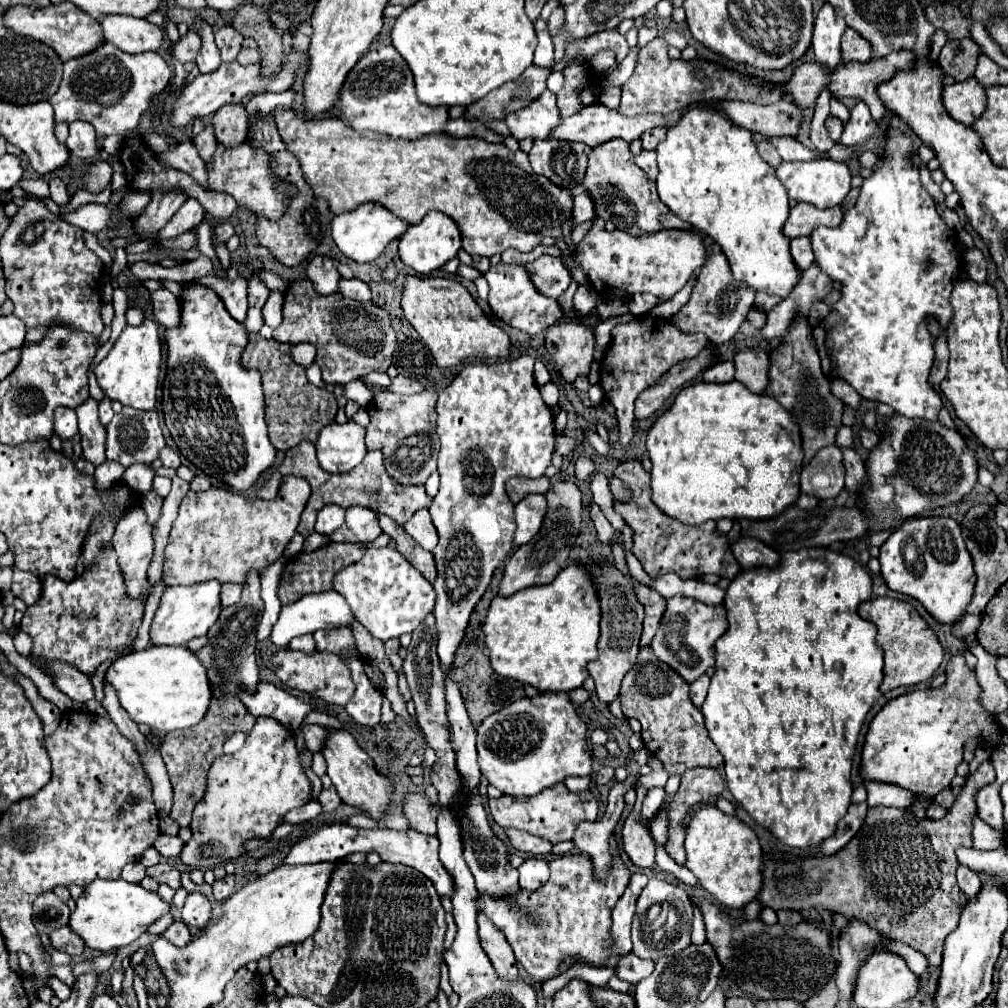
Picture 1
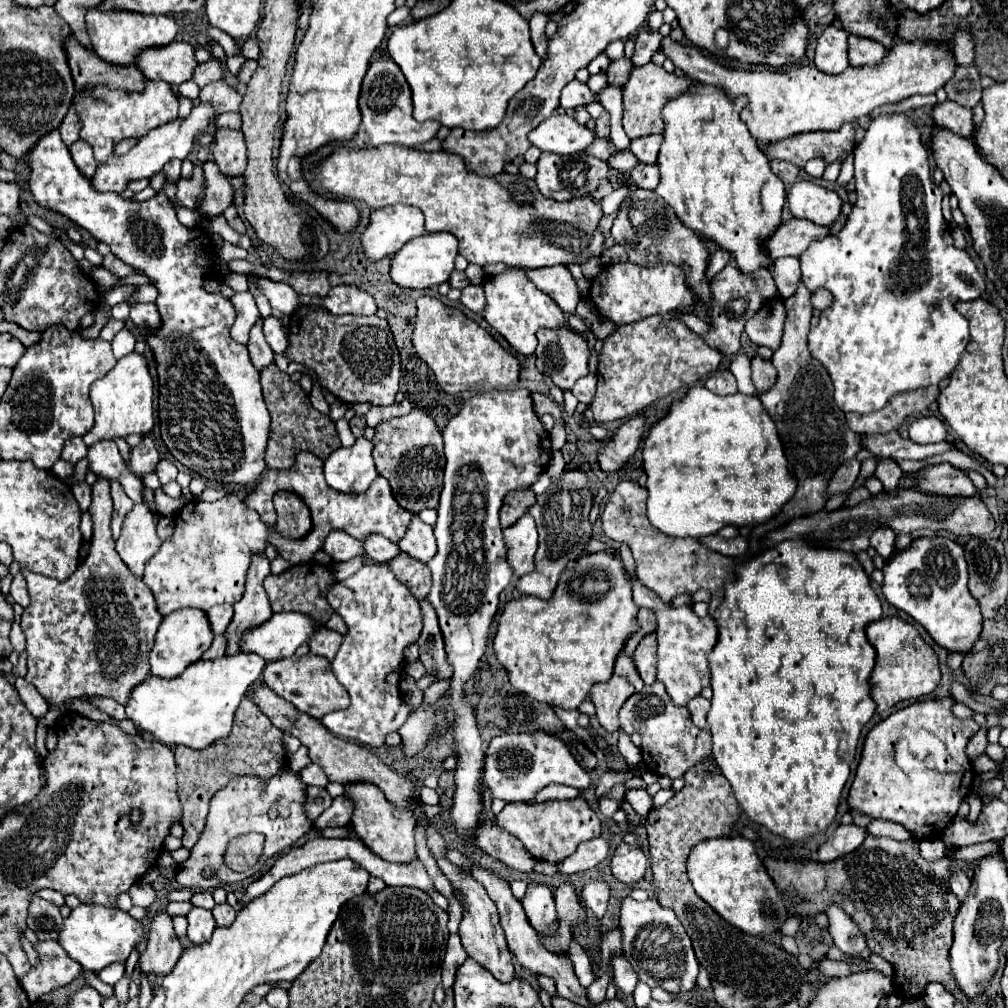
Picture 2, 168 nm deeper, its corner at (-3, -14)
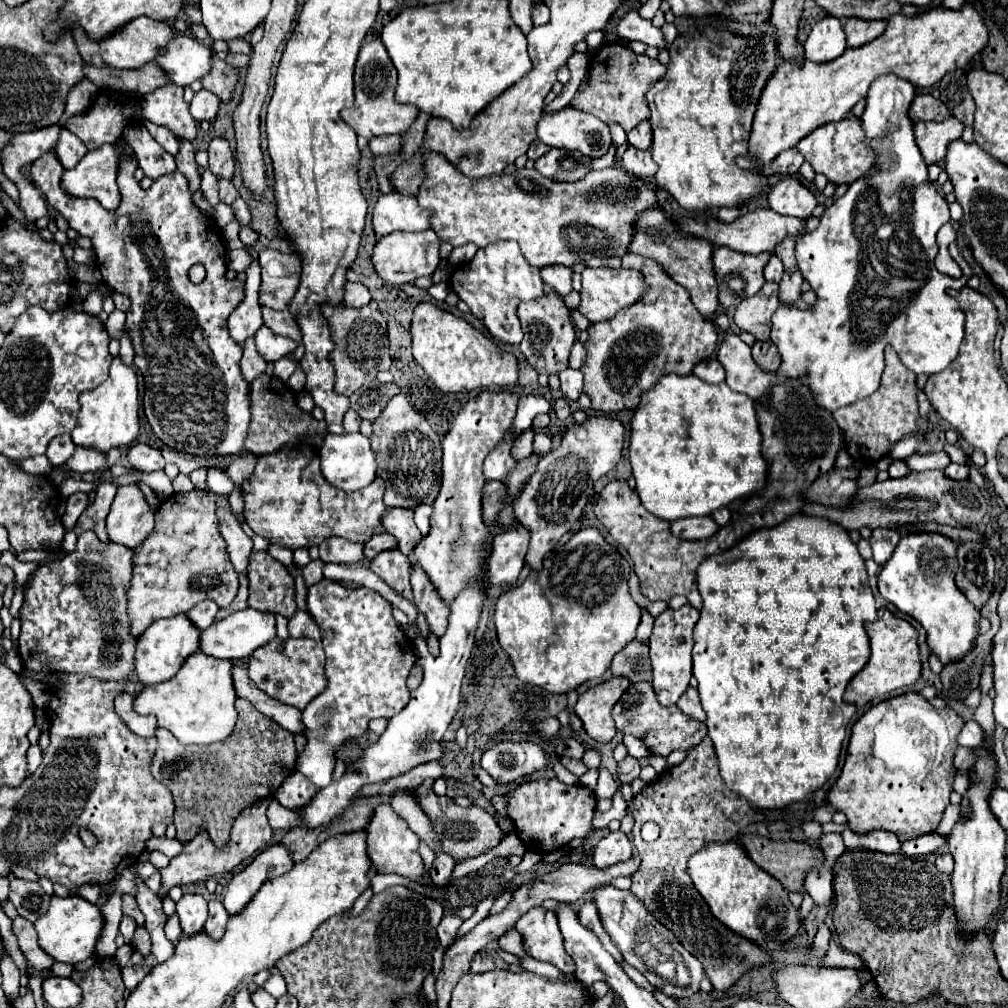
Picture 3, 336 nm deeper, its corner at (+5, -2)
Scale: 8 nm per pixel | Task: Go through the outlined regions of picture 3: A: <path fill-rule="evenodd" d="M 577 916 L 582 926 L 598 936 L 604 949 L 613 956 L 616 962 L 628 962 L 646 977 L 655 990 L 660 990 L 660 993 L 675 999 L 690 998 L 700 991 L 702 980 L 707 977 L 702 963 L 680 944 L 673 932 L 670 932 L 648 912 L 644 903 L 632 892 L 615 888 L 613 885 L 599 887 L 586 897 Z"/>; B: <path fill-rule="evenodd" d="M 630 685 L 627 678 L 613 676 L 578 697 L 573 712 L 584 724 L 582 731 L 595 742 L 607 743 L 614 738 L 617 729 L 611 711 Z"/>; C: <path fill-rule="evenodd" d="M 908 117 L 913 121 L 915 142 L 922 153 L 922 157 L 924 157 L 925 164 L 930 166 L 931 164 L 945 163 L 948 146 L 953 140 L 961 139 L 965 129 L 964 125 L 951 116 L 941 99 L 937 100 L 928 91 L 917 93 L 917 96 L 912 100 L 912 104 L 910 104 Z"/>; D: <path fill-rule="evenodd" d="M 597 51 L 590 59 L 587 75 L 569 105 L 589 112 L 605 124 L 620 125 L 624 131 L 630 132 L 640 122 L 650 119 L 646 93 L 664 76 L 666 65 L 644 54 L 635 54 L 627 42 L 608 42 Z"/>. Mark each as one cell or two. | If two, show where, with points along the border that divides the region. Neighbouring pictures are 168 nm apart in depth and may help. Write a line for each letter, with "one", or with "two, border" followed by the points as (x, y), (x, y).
A: two, border (589, 896), (596, 908), (597, 916), (603, 929), (621, 953), (623, 960)
B: one
C: two, border (950, 116), (942, 121), (913, 121)
D: one

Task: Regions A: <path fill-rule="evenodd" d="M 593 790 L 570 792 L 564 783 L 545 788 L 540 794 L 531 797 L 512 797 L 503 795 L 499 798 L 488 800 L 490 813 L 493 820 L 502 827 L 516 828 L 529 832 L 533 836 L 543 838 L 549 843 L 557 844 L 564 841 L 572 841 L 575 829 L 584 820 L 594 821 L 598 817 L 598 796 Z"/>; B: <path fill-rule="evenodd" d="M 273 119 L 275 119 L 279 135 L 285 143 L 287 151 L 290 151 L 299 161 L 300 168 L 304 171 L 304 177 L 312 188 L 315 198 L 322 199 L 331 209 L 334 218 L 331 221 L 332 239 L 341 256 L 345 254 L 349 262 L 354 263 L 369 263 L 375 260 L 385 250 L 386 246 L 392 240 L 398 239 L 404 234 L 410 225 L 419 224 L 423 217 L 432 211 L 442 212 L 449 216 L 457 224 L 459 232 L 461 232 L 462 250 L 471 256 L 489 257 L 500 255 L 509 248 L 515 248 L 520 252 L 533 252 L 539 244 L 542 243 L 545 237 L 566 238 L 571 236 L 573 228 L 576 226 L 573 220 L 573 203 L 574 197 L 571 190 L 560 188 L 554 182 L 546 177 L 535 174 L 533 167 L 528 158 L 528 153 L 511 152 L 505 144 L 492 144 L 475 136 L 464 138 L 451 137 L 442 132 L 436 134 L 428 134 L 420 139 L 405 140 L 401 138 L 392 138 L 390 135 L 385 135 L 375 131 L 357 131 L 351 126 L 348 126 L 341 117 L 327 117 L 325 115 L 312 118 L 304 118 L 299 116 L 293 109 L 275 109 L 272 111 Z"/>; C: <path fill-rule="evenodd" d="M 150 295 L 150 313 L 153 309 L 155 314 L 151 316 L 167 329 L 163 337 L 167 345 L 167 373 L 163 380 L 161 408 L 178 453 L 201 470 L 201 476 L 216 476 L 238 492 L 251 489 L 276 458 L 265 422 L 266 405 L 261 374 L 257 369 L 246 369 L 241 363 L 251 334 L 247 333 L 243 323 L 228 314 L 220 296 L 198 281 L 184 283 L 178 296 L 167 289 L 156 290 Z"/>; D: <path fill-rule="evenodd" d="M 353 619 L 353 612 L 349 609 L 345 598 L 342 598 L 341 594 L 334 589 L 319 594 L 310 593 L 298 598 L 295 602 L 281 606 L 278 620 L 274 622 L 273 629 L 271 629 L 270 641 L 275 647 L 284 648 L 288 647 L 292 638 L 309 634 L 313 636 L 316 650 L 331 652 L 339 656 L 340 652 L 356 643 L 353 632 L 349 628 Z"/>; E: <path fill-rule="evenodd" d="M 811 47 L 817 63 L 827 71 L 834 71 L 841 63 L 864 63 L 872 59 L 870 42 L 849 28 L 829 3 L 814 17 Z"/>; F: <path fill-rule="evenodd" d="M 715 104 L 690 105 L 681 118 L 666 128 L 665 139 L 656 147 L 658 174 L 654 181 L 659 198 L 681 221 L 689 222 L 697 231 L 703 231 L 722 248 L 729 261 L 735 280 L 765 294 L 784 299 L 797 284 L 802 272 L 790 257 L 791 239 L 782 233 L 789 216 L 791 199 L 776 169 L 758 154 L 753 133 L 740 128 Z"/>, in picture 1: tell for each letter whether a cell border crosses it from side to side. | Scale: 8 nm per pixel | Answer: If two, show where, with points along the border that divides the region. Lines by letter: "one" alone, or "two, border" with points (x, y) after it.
A: one
B: two, border (334, 215), (342, 211), (348, 211), (362, 201), (375, 201), (391, 209), (410, 224)
C: two, border (178, 296), (180, 303), (179, 321), (175, 326), (167, 329)
D: two, border (348, 627), (340, 625), (328, 629), (320, 628), (311, 634)
E: two, border (847, 26), (842, 33), (839, 43), (842, 62)
F: one

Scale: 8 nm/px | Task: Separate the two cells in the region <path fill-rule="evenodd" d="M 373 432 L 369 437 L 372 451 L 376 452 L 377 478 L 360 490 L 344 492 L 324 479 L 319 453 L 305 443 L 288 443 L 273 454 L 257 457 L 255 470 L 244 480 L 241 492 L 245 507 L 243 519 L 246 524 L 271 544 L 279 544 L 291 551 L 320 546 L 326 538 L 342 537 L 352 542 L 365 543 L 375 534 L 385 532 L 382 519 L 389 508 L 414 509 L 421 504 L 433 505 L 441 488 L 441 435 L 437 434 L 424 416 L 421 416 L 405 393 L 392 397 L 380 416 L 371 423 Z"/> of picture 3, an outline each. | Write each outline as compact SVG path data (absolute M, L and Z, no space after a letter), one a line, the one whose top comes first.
M405 393L392 397L380 416L371 423L373 432L369 437L372 451L376 452L377 477L385 482L384 505L389 508L414 509L421 504L433 505L441 488L441 435L437 434L424 416L421 416L413 404L408 401Z
M305 440L285 444L273 454L258 456L255 470L242 483L241 492L245 503L243 519L254 530L254 534L266 538L271 544L279 544L291 551L301 548L308 549L312 546L319 547L326 538L331 536L365 543L375 534L385 532L382 527L382 519L387 511L387 506L383 502L384 480L377 477L369 486L352 492L344 492L340 488L335 488L322 475L319 453L308 446Z

